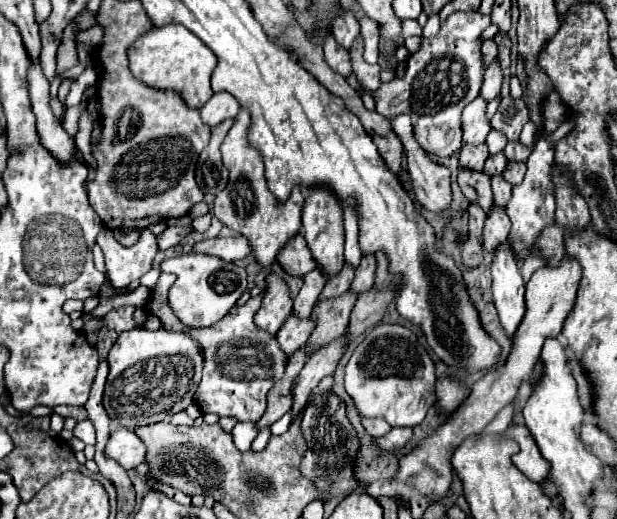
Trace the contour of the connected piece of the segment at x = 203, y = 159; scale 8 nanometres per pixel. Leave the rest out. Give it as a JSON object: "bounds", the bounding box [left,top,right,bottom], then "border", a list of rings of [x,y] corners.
{"bounds":[196,119,232,195],"border":[[[226,119],[220,125],[216,125],[212,129],[212,139],[210,139],[208,147],[200,153],[200,159],[196,165],[196,181],[204,193],[216,195],[228,183],[228,169],[222,165],[220,145],[222,145],[226,133],[230,131],[230,127],[232,127],[232,119]]]}

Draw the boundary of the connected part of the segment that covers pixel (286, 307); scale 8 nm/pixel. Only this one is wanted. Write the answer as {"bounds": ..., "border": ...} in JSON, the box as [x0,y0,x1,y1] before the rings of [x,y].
{"bounds":[254,273,292,333],"border":[[[276,273],[266,275],[266,285],[268,287],[264,291],[262,307],[258,309],[254,321],[260,329],[278,333],[282,321],[286,321],[286,317],[292,311],[292,297],[288,291],[288,283],[282,277],[278,277]]]}

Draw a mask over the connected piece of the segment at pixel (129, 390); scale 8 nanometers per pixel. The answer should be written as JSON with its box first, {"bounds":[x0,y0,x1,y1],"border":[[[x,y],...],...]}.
{"bounds":[104,329,202,429],"border":[[[130,329],[118,335],[108,353],[110,373],[104,389],[104,409],[110,419],[126,429],[144,427],[158,421],[168,421],[174,413],[184,411],[196,393],[202,377],[202,349],[188,333]]]}

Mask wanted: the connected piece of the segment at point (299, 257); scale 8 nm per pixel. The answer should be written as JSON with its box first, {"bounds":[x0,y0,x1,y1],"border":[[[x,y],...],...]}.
{"bounds":[276,233,316,277],"border":[[[296,233],[290,241],[286,241],[286,245],[278,251],[276,261],[282,265],[282,269],[288,275],[294,275],[294,277],[304,277],[316,267],[316,261],[302,233]]]}

